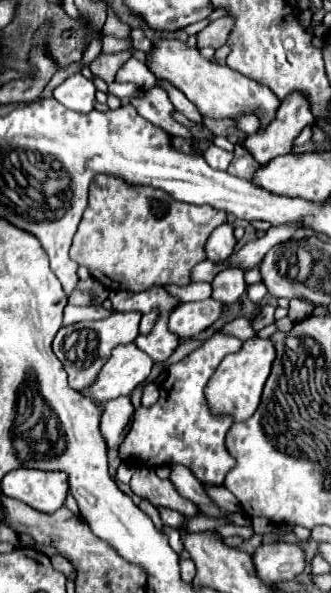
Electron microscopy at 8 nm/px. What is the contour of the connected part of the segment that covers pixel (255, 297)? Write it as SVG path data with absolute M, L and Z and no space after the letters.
M263 283L247 285L247 295L249 295L249 299L251 299L253 303L259 303L259 301L265 297L265 293L267 293L267 289L265 289Z

